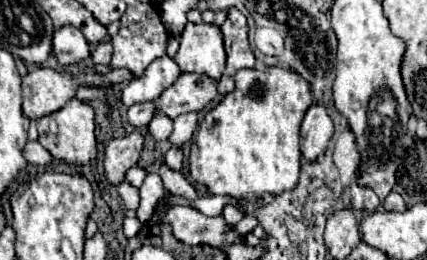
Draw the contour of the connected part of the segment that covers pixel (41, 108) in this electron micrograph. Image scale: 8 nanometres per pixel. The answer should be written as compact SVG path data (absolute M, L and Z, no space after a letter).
M36 67L22 79L22 111L28 119L40 119L44 115L50 115L58 109L62 109L74 95L78 85L98 85L104 87L108 83L120 83L120 81L130 81L132 75L130 71L108 71L106 75L62 75L54 69L46 67Z

